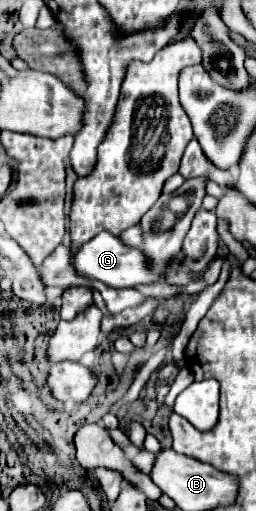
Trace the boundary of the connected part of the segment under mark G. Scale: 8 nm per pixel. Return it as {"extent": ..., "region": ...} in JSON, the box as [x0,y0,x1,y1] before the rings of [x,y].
{"extent":[74,233,166,287],"region":[[[100,233],[88,243],[84,243],[76,253],[74,253],[74,269],[78,275],[96,279],[106,283],[108,287],[132,287],[138,283],[150,283],[150,281],[160,281],[166,275],[152,275],[144,261],[144,253],[140,249],[128,249],[122,245],[118,237],[112,233]]]}

